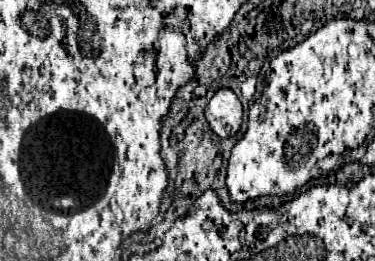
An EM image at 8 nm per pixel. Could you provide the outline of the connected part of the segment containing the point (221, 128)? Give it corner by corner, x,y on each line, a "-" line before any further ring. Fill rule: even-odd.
218,89
206,105
206,119
218,137
232,137
242,125
242,105
232,89

